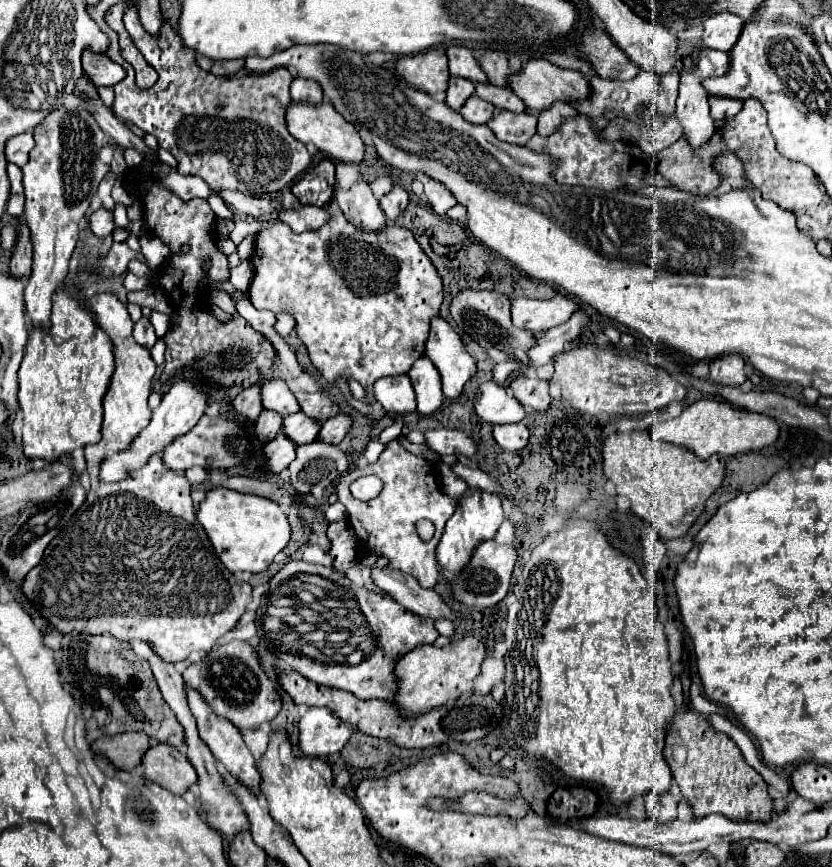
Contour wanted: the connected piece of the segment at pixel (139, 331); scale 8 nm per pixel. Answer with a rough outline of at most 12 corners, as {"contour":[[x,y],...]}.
{"contour":[[149,318],[135,322],[133,336],[139,344],[153,348],[157,342]]}

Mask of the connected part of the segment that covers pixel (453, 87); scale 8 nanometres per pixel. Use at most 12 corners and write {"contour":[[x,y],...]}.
{"contour":[[459,76],[449,78],[447,104],[459,110],[475,92],[475,84]]}

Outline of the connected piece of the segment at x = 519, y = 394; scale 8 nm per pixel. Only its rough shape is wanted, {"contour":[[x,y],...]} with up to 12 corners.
{"contour":[[517,376],[515,398],[533,410],[549,408],[549,382]]}

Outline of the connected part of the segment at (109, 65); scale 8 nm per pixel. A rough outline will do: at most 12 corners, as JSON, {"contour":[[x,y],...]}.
{"contour":[[83,54],[83,74],[95,88],[115,86],[127,72],[107,56]]}

